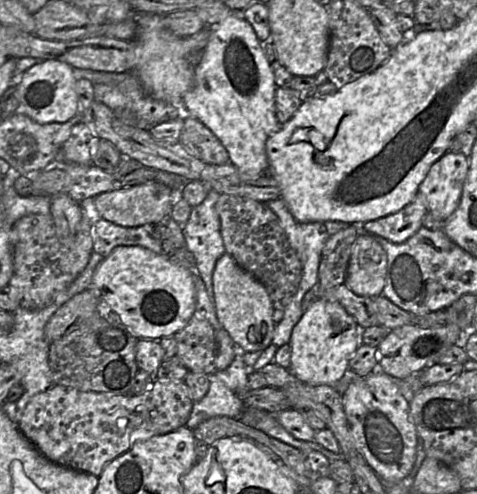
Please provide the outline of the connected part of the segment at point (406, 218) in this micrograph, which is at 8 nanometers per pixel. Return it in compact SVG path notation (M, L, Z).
M418 192L414 200L398 212L363 223L360 230L400 244L412 237L421 227L428 212L425 196Z

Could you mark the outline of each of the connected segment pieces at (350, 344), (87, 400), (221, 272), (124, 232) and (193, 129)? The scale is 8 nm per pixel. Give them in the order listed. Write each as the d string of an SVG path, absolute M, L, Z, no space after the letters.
M315 300L292 330L290 371L298 381L308 385L347 385L357 377L349 370L349 361L359 347L357 323L338 302Z
M155 379L151 387L138 396L81 391L62 385L53 385L32 397L17 425L22 435L48 460L99 477L109 462L133 446L135 439L167 434L186 426L193 404L194 401L184 381Z
M225 252L213 271L214 306L221 326L245 352L263 351L272 341L274 307L265 287Z
M100 218L92 225L93 251L107 257L118 246L139 246L163 254L160 240L152 235L153 225L123 227Z
M184 115L184 125L179 142L194 157L207 164L230 163L227 150L219 139L198 119Z

